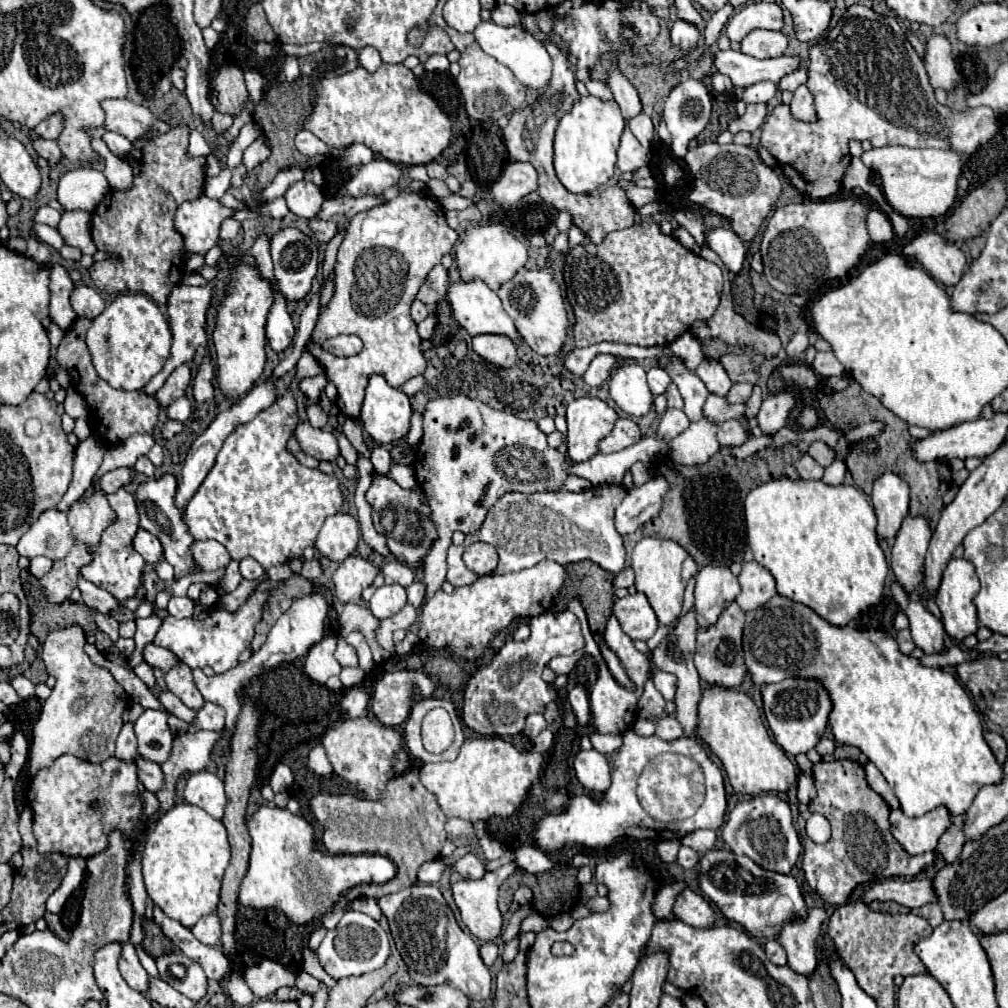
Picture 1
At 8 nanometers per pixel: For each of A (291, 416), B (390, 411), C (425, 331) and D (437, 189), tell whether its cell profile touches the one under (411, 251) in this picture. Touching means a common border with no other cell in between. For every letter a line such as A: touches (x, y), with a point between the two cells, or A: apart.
A: touches (317, 359)
B: touches (367, 385)
C: touches (417, 332)
D: touches (430, 194)

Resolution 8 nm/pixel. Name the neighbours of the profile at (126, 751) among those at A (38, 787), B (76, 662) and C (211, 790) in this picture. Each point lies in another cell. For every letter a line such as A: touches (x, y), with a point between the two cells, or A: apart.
A: touches (123, 761)
B: touches (116, 740)
C: apart

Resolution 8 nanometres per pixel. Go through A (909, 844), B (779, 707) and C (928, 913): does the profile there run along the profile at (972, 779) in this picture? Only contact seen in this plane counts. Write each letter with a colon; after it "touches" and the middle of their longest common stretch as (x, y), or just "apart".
A: touches (927, 811)
B: touches (813, 680)
C: apart

